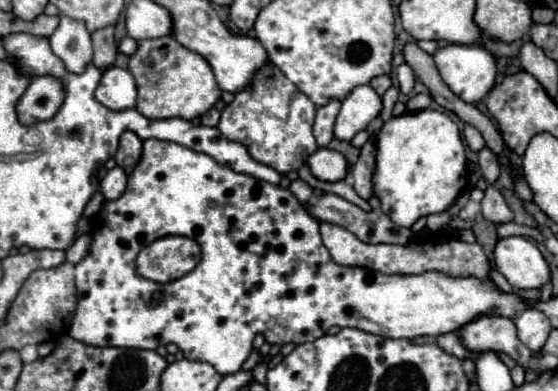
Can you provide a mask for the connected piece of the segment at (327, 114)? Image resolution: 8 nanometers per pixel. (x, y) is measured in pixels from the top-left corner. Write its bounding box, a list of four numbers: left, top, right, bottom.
[313,100,341,148]

